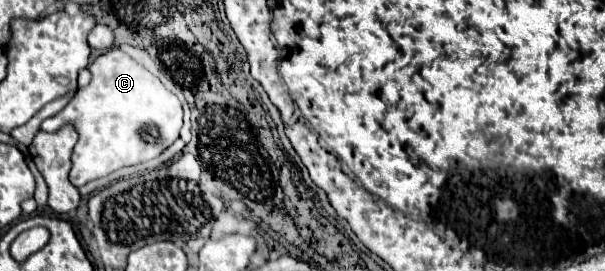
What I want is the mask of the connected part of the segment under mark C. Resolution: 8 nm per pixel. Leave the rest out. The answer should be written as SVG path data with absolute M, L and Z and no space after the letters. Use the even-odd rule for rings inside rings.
M113 47L99 55L89 65L89 71L93 75L91 83L79 89L65 109L41 125L43 131L73 125L79 133L79 141L73 147L73 169L69 173L69 181L75 187L107 177L121 167L155 159L179 137L183 125L181 101L121 49Z

